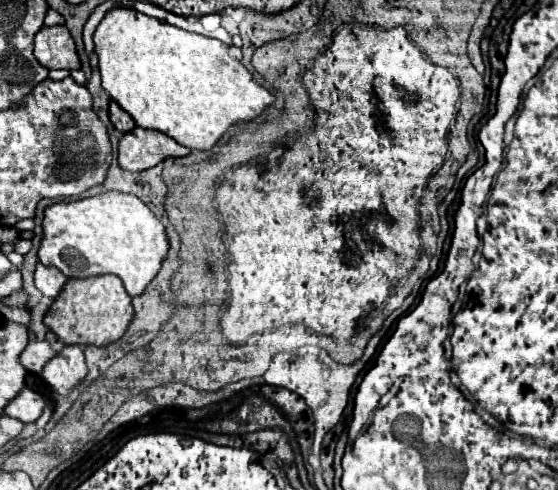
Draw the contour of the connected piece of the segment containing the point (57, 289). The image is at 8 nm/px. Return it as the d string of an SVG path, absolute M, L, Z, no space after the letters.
M44 264L36 266L36 274L34 274L34 282L36 288L50 298L58 298L58 294L64 290L64 286L68 284L68 276L64 276L62 272L58 272L56 268L48 268Z

